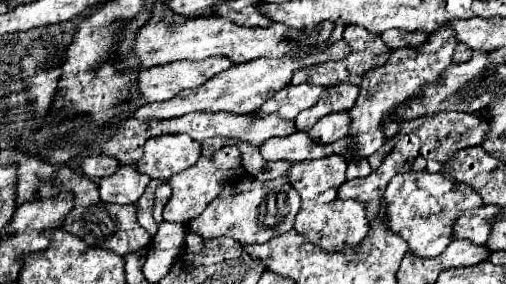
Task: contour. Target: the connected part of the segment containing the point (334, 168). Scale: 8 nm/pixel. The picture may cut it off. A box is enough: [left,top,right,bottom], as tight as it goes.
[288,155,368,249]

